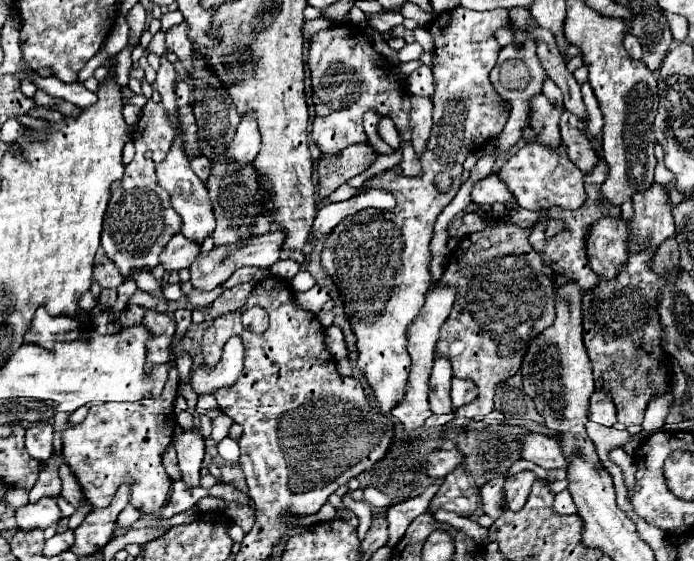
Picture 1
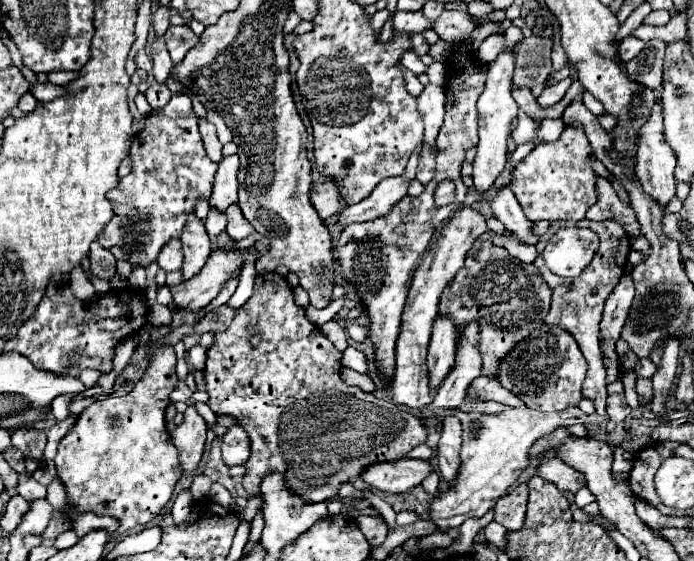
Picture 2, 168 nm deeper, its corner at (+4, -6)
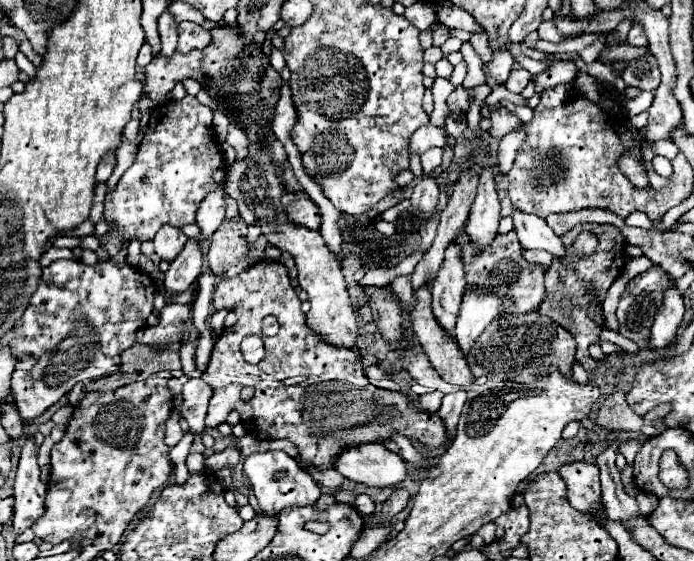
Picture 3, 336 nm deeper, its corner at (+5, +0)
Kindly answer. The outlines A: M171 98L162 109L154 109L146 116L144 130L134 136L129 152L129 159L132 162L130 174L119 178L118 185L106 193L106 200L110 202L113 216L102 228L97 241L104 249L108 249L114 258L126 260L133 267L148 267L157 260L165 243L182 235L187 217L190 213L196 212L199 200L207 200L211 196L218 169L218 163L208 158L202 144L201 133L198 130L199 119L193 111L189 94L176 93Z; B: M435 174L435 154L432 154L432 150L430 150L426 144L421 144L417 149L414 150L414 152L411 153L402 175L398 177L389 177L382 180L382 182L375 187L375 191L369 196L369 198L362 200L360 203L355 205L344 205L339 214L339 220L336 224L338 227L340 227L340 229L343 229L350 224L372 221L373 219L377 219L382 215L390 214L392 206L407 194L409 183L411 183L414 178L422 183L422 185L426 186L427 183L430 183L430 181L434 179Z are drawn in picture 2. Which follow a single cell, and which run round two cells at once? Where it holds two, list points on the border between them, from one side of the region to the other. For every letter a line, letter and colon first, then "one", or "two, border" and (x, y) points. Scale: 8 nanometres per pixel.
A: one
B: two, border (423, 144), (416, 165), (416, 177)

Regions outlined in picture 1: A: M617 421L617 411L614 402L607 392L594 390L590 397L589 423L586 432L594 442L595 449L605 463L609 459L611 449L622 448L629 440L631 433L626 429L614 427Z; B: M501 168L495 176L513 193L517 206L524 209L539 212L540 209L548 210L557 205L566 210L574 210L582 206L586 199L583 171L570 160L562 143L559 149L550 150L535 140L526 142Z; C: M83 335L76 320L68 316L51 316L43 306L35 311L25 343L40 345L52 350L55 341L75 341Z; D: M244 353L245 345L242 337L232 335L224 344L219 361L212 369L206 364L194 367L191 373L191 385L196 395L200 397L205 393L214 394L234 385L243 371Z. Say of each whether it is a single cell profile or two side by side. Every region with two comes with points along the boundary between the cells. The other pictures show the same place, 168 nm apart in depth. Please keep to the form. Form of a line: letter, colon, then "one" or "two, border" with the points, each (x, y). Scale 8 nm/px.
A: two, border (589, 421), (592, 420), (605, 426), (613, 427)
B: one
C: one
D: one

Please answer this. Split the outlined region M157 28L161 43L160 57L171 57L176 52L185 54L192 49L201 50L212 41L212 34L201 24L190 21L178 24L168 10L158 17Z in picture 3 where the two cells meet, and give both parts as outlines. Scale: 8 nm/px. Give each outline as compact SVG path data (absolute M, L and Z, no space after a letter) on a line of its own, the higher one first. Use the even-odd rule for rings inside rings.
M166 10L160 17L158 17L158 37L161 43L161 49L158 56L171 57L176 53L178 34L178 23L175 22L174 15Z
M183 21L177 27L178 42L176 52L185 54L192 49L203 49L212 41L212 34L201 24Z

